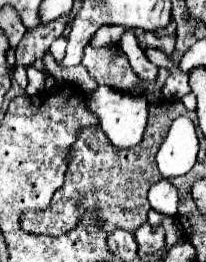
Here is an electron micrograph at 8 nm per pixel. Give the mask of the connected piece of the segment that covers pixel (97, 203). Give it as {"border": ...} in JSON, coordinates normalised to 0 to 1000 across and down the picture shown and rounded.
{"border":[[[782,382],[772,405],[733,397],[694,542],[617,573],[539,557],[539,542],[500,519],[481,489],[403,481],[374,511],[364,550],[335,573],[306,710],[267,733],[228,802],[112,809],[112,878],[160,893],[296,901],[354,878],[383,855],[393,824],[442,802],[481,817],[481,863],[510,885],[549,885],[558,870],[655,885],[665,863],[714,847],[714,725],[733,718],[733,702],[791,687],[752,618],[752,588],[791,550],[830,466],[888,435],[908,435],[908,420],[879,382]]]}

